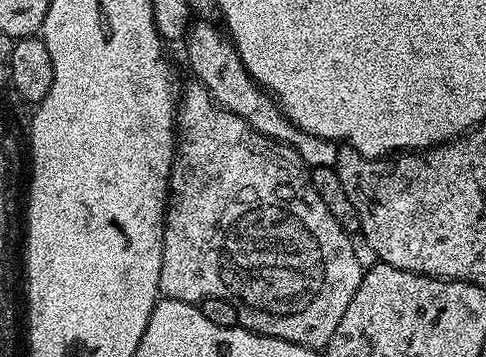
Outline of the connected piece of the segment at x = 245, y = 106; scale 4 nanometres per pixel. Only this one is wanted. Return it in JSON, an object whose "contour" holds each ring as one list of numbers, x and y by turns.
{"contour":[[211,20,192,21,185,37,187,62,191,65,192,72,195,73,194,81,206,88,209,96,218,106,224,106,229,112,241,116,241,120,245,120,245,124,261,132,261,136,269,136,273,140,284,142,286,146,294,148,308,168,335,167,339,146,321,136,313,136,297,128,297,124,290,122,283,115,279,103,251,79,231,39,220,30,218,25,215,27,213,23,207,21]]}

